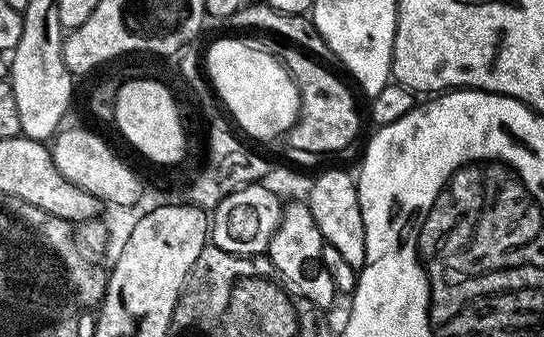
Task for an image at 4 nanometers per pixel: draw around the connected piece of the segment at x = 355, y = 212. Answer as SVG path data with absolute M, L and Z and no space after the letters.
M326 171L323 175L315 174L313 178L314 184L308 200L309 222L320 228L325 246L342 254L344 261L348 261L348 265L352 265L354 271L361 271L366 264L366 234L355 176L346 171Z

